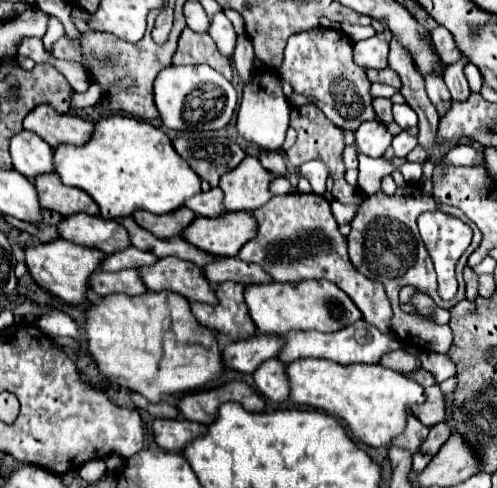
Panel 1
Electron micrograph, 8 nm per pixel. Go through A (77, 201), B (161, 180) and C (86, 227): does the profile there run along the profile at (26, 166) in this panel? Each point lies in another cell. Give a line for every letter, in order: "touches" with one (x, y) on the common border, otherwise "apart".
A: touches (41, 173)
B: touches (52, 159)
C: apart

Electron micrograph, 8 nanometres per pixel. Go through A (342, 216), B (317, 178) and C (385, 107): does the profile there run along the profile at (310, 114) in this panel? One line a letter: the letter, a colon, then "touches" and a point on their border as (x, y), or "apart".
A: touches (345, 204)
B: touches (317, 159)
C: apart

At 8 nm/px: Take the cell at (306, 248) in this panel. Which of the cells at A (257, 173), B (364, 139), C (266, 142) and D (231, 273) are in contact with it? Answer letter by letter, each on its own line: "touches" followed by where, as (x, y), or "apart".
A: touches (263, 204)
B: apart
C: apart
D: touches (258, 264)

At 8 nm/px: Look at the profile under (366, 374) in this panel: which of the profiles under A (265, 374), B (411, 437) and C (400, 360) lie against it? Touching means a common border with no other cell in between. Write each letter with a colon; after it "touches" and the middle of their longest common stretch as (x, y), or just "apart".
A: touches (287, 381)
B: touches (404, 426)
C: touches (391, 369)

